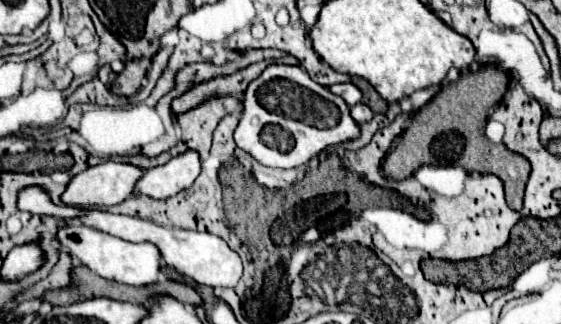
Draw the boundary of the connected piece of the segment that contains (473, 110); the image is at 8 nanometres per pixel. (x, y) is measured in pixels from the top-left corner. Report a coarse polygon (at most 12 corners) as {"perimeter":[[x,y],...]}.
{"perimeter":[[496,66],[462,72],[412,116],[382,162],[496,174],[520,210],[530,162],[484,136],[504,96]]}

